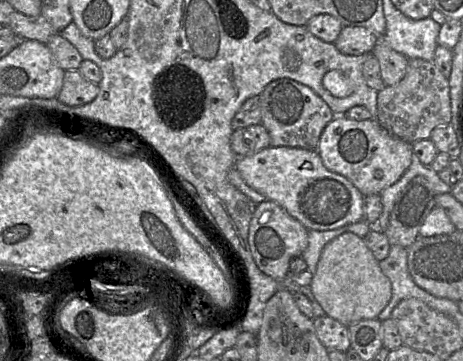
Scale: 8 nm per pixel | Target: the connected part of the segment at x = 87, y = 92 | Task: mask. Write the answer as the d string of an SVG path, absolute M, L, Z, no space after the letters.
M65 70L57 99L68 106L81 106L93 101L99 90L99 84L87 80L79 70Z

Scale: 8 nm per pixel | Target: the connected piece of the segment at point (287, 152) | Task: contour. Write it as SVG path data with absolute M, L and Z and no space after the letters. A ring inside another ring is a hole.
M270 146L252 155L237 157L234 166L249 187L277 203L308 230L334 230L364 220L363 194L347 178L329 171L317 150Z

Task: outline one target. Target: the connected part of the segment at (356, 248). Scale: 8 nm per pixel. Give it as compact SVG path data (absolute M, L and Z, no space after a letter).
M343 233L326 244L310 289L326 316L346 327L361 320L378 318L392 296L391 283L381 271L379 261L366 246L364 239L353 233Z

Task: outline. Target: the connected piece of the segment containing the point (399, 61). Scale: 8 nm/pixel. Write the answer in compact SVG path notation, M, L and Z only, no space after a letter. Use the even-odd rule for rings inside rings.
M379 36L371 53L379 62L380 75L385 86L395 85L404 77L408 58L381 42Z

